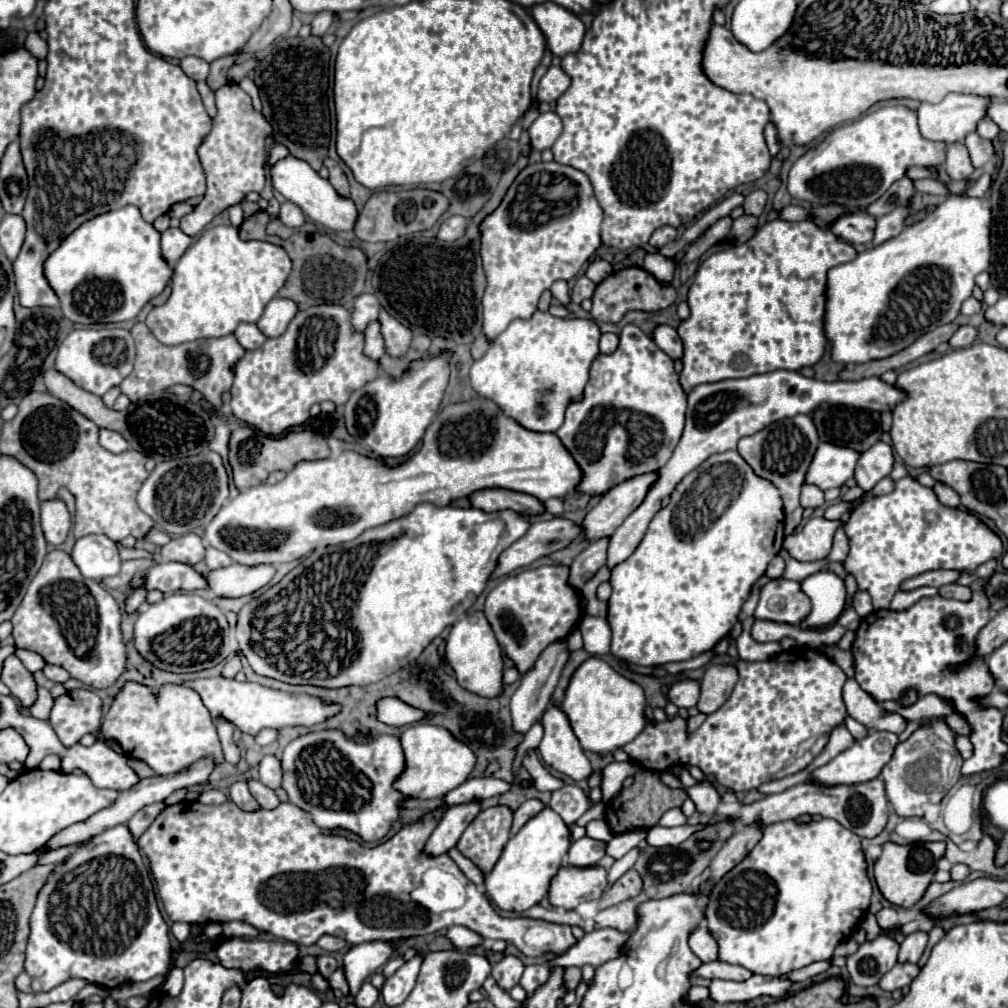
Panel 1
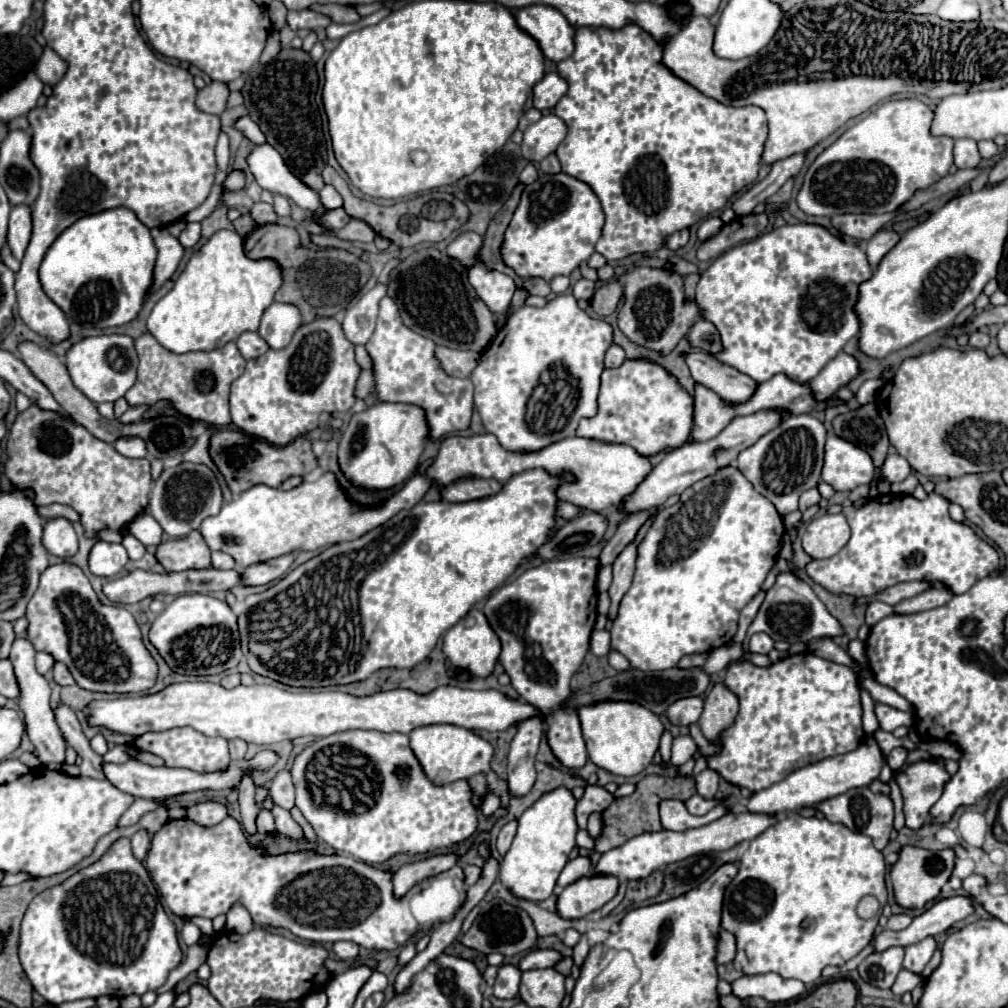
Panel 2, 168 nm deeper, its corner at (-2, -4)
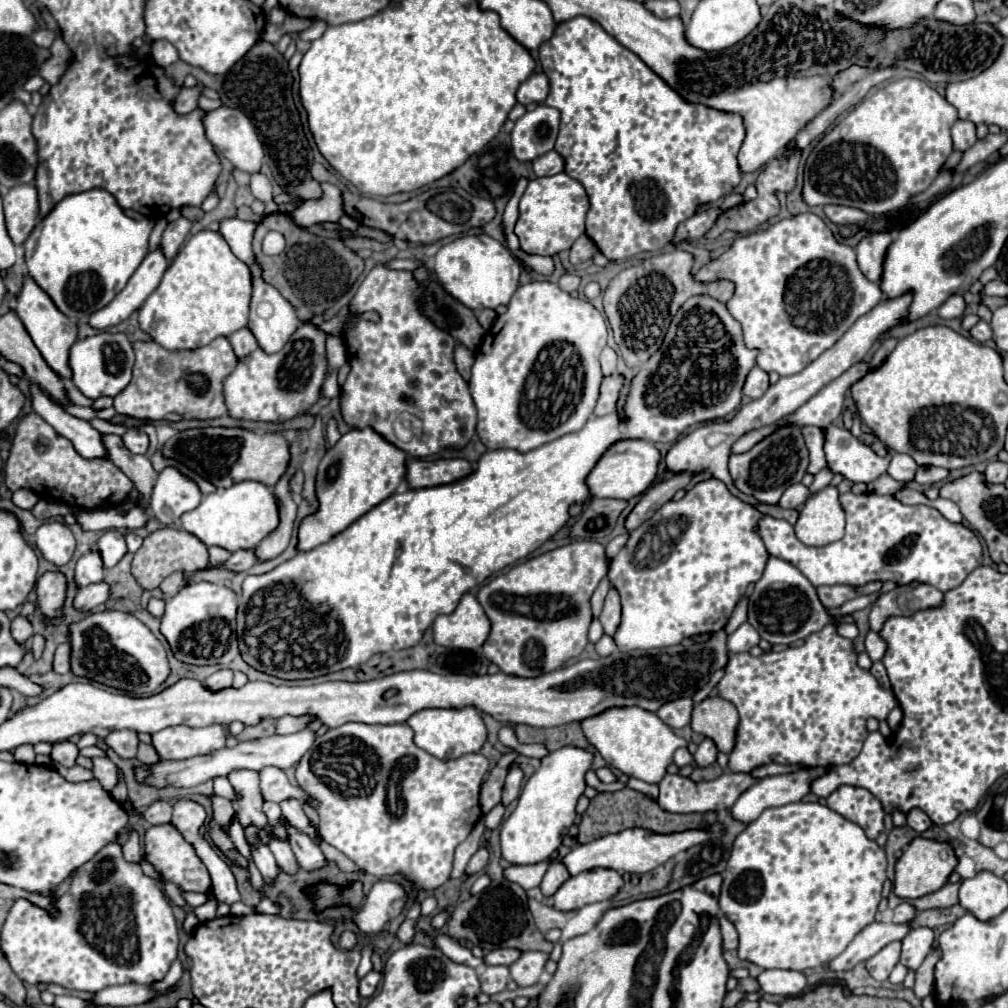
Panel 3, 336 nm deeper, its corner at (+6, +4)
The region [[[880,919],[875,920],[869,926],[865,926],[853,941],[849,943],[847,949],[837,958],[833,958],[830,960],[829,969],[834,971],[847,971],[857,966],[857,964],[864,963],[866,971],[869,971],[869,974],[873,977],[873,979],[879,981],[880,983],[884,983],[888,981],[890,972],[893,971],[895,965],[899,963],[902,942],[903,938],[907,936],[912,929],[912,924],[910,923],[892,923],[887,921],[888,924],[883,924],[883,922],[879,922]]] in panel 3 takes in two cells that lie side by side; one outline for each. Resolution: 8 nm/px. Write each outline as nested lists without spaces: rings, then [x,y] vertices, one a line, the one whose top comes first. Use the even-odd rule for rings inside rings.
[[[875,920],[869,926],[865,926],[853,941],[849,943],[847,949],[837,958],[830,960],[829,969],[834,971],[847,971],[869,960],[871,956],[877,954],[879,950],[887,944],[895,941],[901,941],[912,929],[910,923],[892,923],[888,924]]]
[[[895,941],[887,944],[883,949],[879,950],[877,954],[871,956],[869,960],[864,962],[866,971],[873,979],[884,983],[888,981],[890,972],[893,971],[895,965],[899,963],[902,949],[902,942]]]

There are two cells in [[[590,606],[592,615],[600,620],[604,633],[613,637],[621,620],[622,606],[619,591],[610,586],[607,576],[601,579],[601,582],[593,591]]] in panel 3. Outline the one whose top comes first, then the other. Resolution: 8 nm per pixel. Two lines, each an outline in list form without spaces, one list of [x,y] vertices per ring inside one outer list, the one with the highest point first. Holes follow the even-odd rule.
[[[603,577],[601,582],[597,585],[597,588],[593,591],[593,594],[590,598],[590,606],[592,609],[592,615],[594,617],[600,616],[601,609],[604,604],[605,597],[608,594],[610,587],[610,581],[608,577]]]
[[[610,586],[600,616],[598,616],[598,620],[600,620],[605,634],[614,636],[617,625],[621,620],[621,614],[622,606],[620,604],[619,591],[613,586]]]

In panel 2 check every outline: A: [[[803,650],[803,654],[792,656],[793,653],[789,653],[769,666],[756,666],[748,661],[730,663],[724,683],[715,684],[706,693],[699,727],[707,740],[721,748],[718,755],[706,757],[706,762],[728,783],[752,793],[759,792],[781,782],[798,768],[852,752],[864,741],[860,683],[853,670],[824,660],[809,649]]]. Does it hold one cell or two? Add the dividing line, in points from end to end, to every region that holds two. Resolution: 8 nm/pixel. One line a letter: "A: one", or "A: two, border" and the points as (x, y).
A: two, border (724, 683), (737, 698), (739, 706), (733, 723), (720, 735), (718, 743)

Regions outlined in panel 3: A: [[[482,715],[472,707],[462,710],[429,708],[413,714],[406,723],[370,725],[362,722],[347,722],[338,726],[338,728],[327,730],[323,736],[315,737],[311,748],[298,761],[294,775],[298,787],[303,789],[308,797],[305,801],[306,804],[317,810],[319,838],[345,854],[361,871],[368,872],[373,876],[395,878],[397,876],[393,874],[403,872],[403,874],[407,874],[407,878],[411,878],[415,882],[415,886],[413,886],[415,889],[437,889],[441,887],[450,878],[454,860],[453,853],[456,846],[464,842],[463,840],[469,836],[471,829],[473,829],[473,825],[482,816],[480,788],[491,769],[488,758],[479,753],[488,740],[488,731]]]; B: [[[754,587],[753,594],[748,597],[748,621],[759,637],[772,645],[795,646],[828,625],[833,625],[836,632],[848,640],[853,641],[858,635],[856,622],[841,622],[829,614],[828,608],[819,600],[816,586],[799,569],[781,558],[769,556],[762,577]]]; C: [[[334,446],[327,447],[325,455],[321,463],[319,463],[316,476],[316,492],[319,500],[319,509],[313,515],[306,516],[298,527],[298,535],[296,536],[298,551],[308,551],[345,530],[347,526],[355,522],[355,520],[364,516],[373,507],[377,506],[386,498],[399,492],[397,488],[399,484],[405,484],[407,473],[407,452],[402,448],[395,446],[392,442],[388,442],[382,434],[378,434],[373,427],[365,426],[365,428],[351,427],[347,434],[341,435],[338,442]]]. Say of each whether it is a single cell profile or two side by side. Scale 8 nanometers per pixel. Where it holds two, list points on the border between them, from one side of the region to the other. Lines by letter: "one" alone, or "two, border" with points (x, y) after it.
A: two, border (407, 723), (413, 733), (413, 742), (439, 759), (453, 759), (465, 753), (478, 753)
B: one
C: one

